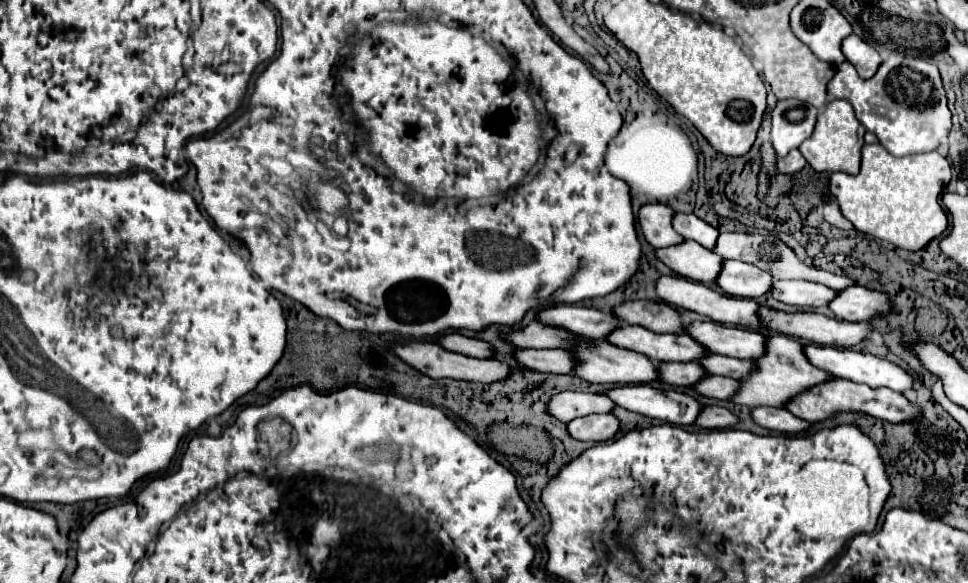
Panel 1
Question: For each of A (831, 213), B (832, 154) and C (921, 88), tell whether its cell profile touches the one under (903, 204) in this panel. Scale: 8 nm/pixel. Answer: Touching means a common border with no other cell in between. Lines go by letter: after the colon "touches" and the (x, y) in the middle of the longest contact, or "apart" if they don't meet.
A: touches (844, 216)
B: touches (859, 167)
C: touches (906, 154)

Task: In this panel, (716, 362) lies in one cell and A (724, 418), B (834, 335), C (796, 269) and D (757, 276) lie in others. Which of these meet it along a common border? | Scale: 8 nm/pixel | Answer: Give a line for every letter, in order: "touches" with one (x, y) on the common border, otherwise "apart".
A: apart
B: apart
C: apart
D: apart

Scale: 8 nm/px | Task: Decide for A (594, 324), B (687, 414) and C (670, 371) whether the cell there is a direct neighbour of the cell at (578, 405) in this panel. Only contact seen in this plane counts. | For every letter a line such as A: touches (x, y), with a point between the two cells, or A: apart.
A: apart
B: touches (608, 398)
C: apart

